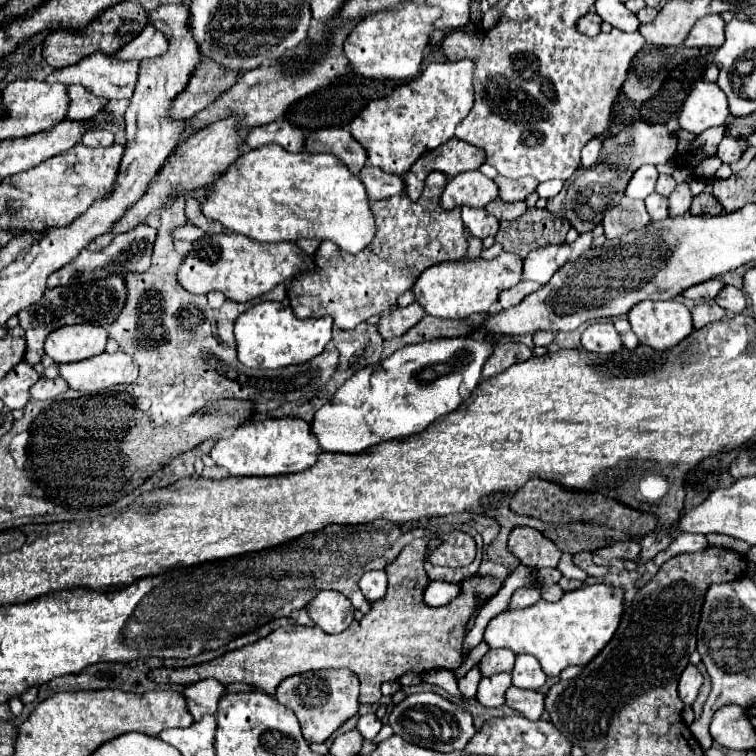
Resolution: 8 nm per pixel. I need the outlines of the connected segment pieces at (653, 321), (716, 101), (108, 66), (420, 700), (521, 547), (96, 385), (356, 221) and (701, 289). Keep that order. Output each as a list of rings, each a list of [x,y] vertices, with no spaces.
[[[649,301],[629,311],[629,323],[641,345],[669,351],[693,331],[691,311],[679,301]]]
[[[697,81],[679,113],[679,127],[689,133],[703,133],[713,125],[723,125],[729,117],[727,97],[717,83]]]
[[[95,53],[89,55],[87,59],[81,59],[81,63],[55,69],[45,81],[47,83],[63,83],[63,85],[83,85],[87,91],[107,97],[107,99],[131,99],[135,83],[137,83],[137,73],[139,73],[139,61],[123,61],[115,59],[115,55],[103,55]]]
[[[437,693],[409,695],[399,705],[393,707],[393,711],[389,713],[389,725],[393,727],[395,735],[403,737],[405,741],[415,743],[415,745],[425,747],[425,749],[439,751],[439,753],[463,749],[471,741],[471,737],[477,733],[471,713],[453,701],[443,699]]]
[[[517,527],[511,531],[509,549],[523,565],[535,569],[557,567],[561,557],[561,551],[551,539],[529,527]]]
[[[101,353],[97,357],[91,357],[91,359],[85,359],[83,363],[65,363],[65,365],[59,365],[59,375],[67,381],[69,389],[75,389],[75,391],[81,391],[81,393],[97,393],[105,387],[111,387],[111,385],[129,385],[129,383],[135,383],[137,379],[137,363],[127,355],[127,353]]]
[[[273,143],[243,153],[223,175],[219,175],[211,193],[201,205],[201,211],[207,219],[219,221],[227,231],[241,233],[261,243],[297,241],[301,237],[319,241],[329,239],[347,253],[359,253],[375,237],[375,219],[369,209],[365,187],[339,159],[335,159],[335,155],[313,155],[307,151],[289,153]]]
[[[709,279],[707,283],[699,283],[695,287],[689,287],[687,291],[683,291],[681,295],[685,299],[715,299],[715,295],[723,289],[723,281],[721,279]]]

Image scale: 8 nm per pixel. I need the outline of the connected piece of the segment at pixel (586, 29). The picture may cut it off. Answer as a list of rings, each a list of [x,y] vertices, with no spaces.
[[[589,12],[581,17],[577,22],[577,29],[584,35],[593,37],[601,32],[603,21],[598,14]]]

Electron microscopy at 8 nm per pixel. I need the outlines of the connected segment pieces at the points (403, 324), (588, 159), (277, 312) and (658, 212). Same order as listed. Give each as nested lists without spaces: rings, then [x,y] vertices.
[[[411,303],[407,305],[405,309],[397,307],[395,311],[391,311],[389,315],[381,317],[379,323],[377,323],[377,329],[379,333],[383,335],[383,339],[393,339],[393,337],[399,337],[403,335],[405,331],[409,331],[415,323],[419,323],[421,319],[425,317],[425,311],[417,305],[417,303]]]
[[[591,139],[583,151],[581,151],[581,165],[583,167],[591,167],[597,163],[597,157],[599,157],[599,151],[601,151],[601,139]]]
[[[263,301],[243,311],[235,321],[237,355],[243,365],[263,369],[279,369],[287,365],[307,363],[309,359],[319,355],[331,341],[331,329],[333,319],[329,315],[319,319],[297,319],[287,303]]]
[[[653,193],[645,199],[645,207],[647,207],[647,213],[653,221],[657,219],[667,219],[667,199],[659,193]]]

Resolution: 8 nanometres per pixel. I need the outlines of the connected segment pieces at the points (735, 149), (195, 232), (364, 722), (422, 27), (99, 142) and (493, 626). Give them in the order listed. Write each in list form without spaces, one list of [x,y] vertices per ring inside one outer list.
[[[723,137],[723,141],[719,143],[717,147],[717,157],[723,161],[723,163],[735,163],[739,157],[741,157],[741,147],[737,143],[737,139],[733,137]]]
[[[187,223],[187,225],[183,225],[183,227],[177,227],[177,229],[173,231],[173,237],[175,237],[175,239],[181,239],[181,241],[195,241],[195,239],[203,237],[203,231],[201,231],[199,227]]]
[[[367,713],[367,715],[363,715],[363,717],[359,719],[357,729],[361,731],[361,735],[363,735],[365,739],[373,739],[373,737],[381,731],[381,725],[383,725],[383,723],[377,719],[375,713]]]
[[[409,1],[397,9],[375,13],[369,19],[363,19],[351,29],[343,45],[345,57],[349,59],[349,67],[355,73],[371,79],[413,79],[421,69],[423,52],[439,15],[439,7],[417,5]]]
[[[91,129],[83,135],[83,143],[91,147],[107,147],[113,143],[113,133],[105,129]]]
[[[583,585],[575,591],[565,593],[557,603],[539,601],[525,609],[507,609],[499,613],[497,617],[489,621],[483,633],[483,641],[489,647],[511,649],[515,655],[527,653],[527,655],[537,657],[545,675],[553,677],[553,675],[559,675],[569,665],[587,665],[611,641],[621,615],[623,615],[623,591],[621,589],[615,589],[611,585]]]

